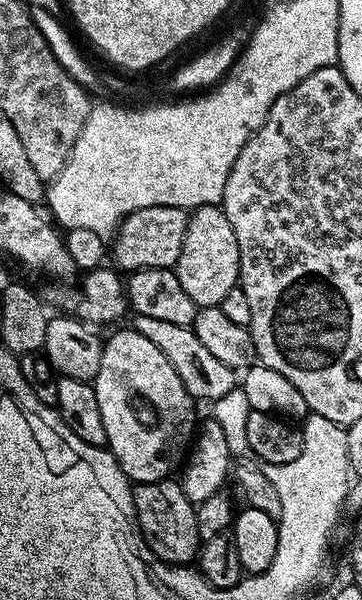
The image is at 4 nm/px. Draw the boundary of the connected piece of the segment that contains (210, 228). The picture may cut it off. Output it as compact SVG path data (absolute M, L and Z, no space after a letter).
M219 205L197 206L191 211L186 240L182 240L182 252L174 269L183 290L190 295L190 300L194 300L197 308L220 305L226 292L230 292L230 288L239 283L238 239L234 236L234 228L230 228L230 220L226 220Z

